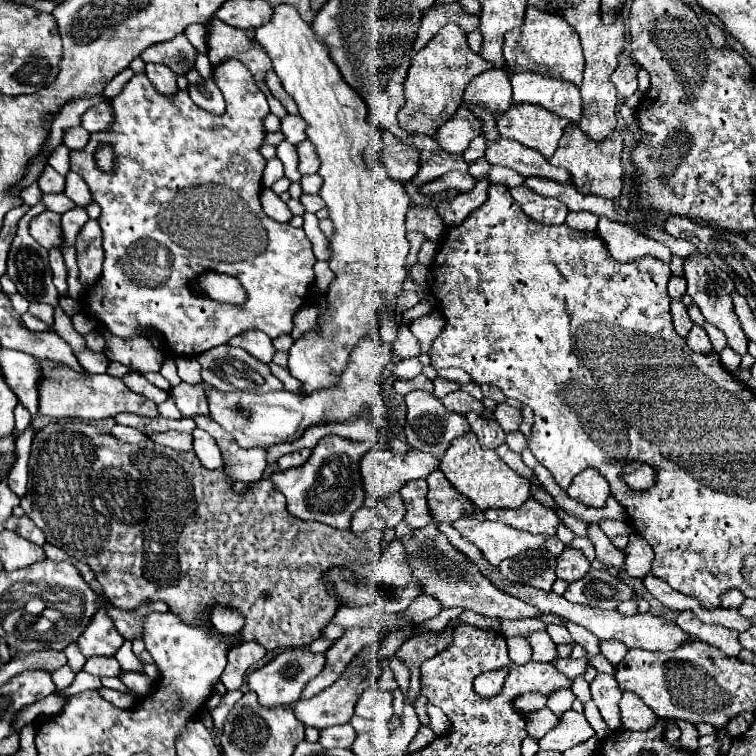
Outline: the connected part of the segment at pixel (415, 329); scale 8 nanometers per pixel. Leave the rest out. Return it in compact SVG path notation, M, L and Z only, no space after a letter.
M430 313L422 319L414 319L412 325L410 325L410 331L414 333L414 337L420 341L420 349L422 353L428 353L430 347L432 347L432 341L440 335L444 327L444 319L440 313Z

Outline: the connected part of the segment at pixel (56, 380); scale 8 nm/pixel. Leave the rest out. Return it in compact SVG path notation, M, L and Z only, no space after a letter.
M36 359L36 363L40 365L40 371L42 371L42 379L38 387L40 391L38 413L40 415L46 415L54 421L60 421L60 419L102 421L122 411L146 415L146 417L160 417L154 401L132 393L118 377L112 377L108 373L106 375L92 375L92 373L80 375L80 371L68 371L68 367L60 367L60 363L48 363L48 359Z

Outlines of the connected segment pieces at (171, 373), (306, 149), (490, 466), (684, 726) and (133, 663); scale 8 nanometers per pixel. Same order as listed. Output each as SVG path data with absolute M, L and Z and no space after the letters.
M166 359L164 365L162 365L162 369L160 369L160 373L162 373L172 385L178 385L178 383L180 383L180 377L178 377L178 373L176 373L176 363L174 363L174 359Z
M306 139L306 141L298 143L296 149L298 149L298 171L302 175L316 173L318 171L318 163L316 163L318 159L316 159L316 153L314 153L314 145L308 143L308 139Z
M462 435L454 439L440 461L440 469L444 471L446 479L464 495L468 497L478 509L488 507L520 507L530 497L530 483L522 475L516 475L492 449L484 449L478 445L476 435Z
M676 721L678 729L680 729L680 747L688 749L688 751L696 751L698 749L698 731L692 723L688 721Z
M126 641L122 647L120 647L120 651L116 653L116 659L118 659L118 663L120 663L120 667L122 669L128 669L128 671L142 671L142 663L134 657L134 653L132 653L132 643L130 641Z

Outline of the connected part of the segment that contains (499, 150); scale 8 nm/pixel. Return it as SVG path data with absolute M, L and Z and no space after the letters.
M498 137L492 143L486 143L484 159L490 165L504 165L514 171L518 171L524 177L538 175L538 177L548 177L560 183L570 183L570 175L564 169L552 167L538 151L532 151L524 147L522 143L516 143L512 139L502 139Z

